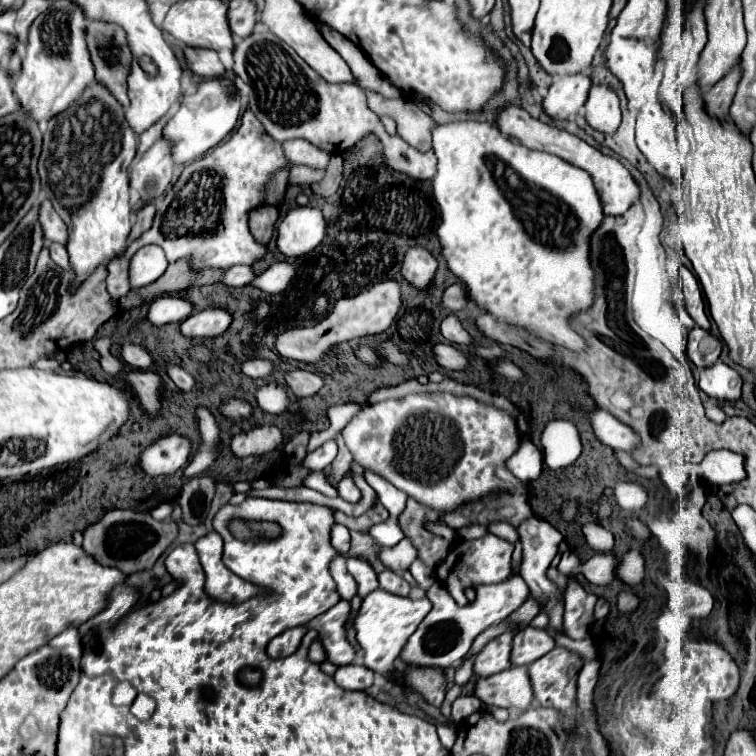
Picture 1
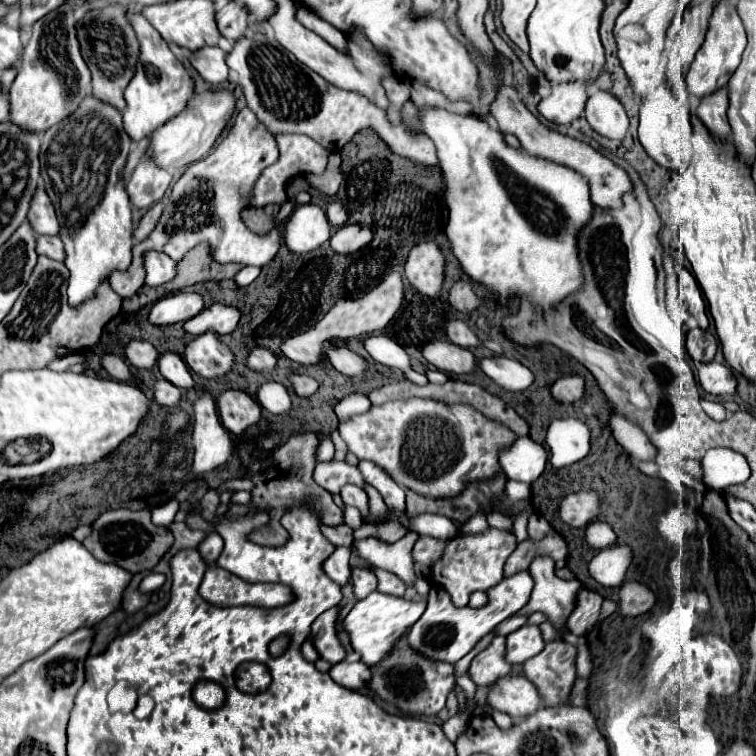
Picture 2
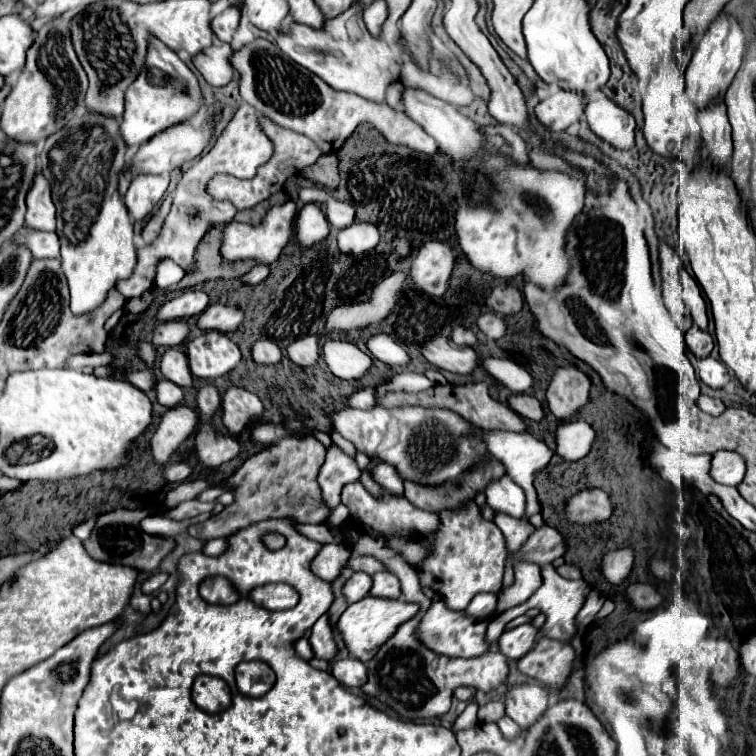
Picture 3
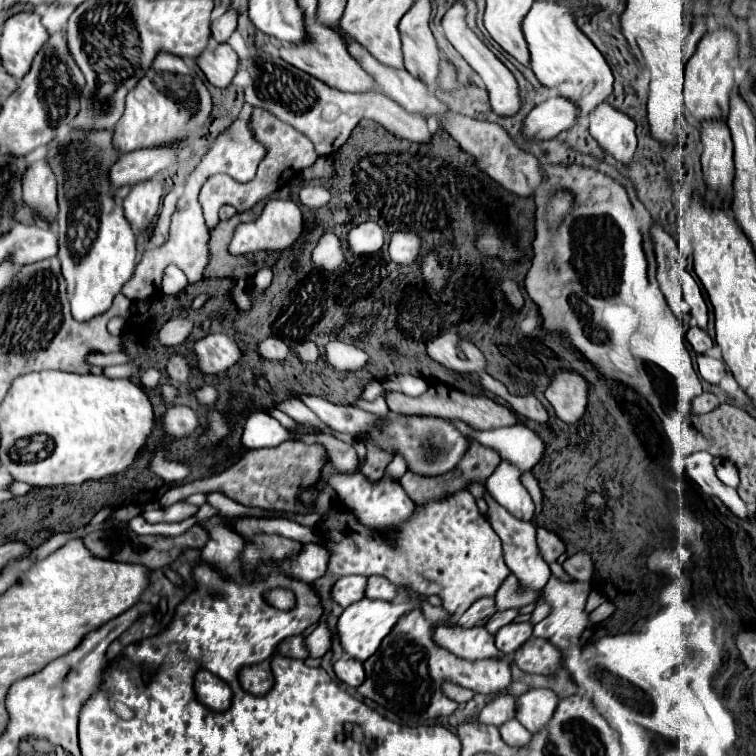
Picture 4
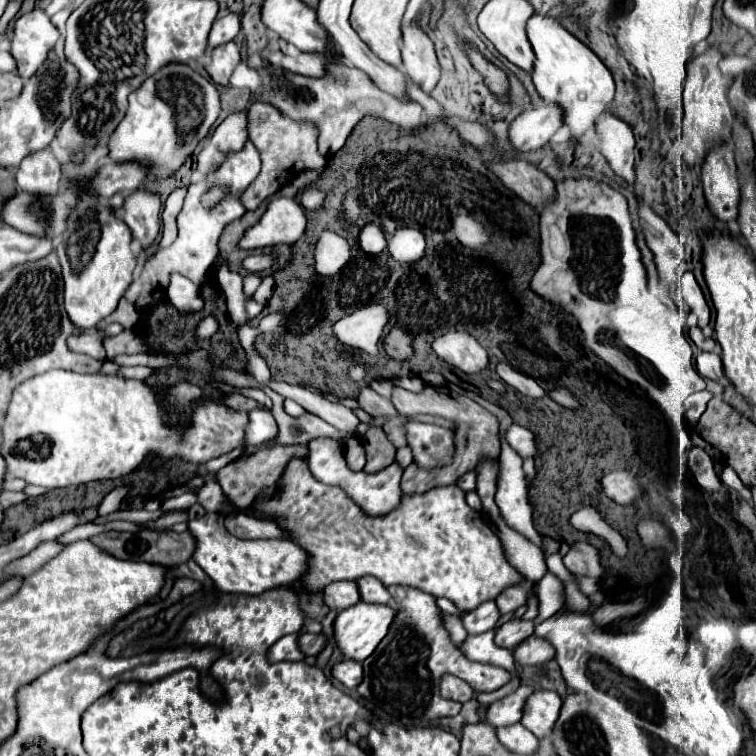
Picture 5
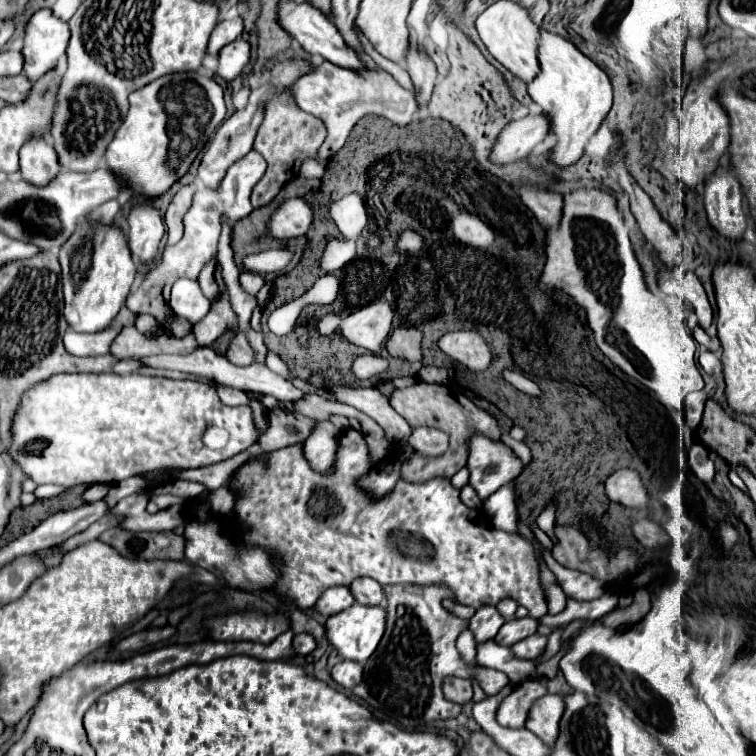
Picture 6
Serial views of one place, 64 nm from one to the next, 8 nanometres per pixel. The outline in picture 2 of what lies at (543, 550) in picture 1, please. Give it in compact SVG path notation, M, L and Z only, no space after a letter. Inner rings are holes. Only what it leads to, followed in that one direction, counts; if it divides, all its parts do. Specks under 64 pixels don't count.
M538 514L530 516L530 520L528 520L528 536L530 538L538 540L538 538L546 536L550 530L552 530L552 526L542 516L538 516ZM536 558L530 564L530 572L534 578L534 590L524 608L516 612L516 616L532 614L532 610L540 610L552 622L554 630L562 636L568 632L568 616L576 608L576 594L582 590L578 580L562 580L554 574L554 560L552 558Z

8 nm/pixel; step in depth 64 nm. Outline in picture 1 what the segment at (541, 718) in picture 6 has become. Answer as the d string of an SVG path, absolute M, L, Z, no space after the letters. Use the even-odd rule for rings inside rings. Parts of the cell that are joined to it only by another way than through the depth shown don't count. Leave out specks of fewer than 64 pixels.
M514 666L490 678L476 680L474 695L486 706L498 706L508 710L516 708L518 712L526 712L534 700L532 684L524 666Z

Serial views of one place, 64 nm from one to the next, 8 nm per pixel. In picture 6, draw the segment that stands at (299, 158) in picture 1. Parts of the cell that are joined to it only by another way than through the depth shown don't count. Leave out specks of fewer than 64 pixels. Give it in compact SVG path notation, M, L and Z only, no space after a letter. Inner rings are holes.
M290 90L272 96L272 100L266 102L266 116L254 140L254 148L258 148L258 152L266 158L268 168L266 168L266 174L260 178L260 182L252 190L252 206L262 208L264 204L270 204L276 198L276 194L282 190L282 186L292 178L294 168L300 168L302 164L300 158L304 160L304 154L314 154L322 142L324 142L322 120L302 112L296 106Z

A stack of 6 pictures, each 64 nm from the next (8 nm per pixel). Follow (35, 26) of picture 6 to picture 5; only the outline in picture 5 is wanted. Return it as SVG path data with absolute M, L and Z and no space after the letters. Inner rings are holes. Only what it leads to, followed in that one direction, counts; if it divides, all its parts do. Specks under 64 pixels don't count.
M36 8L16 20L12 34L12 56L18 62L18 74L28 80L48 60L60 40L60 30L50 22L44 10Z

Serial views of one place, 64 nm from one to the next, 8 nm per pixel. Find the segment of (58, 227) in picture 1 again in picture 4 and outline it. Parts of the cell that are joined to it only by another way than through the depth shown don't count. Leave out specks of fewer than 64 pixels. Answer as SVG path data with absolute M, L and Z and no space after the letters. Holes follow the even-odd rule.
M48 160L30 162L22 176L24 200L38 212L38 220L52 220L58 212L56 204L56 176Z

